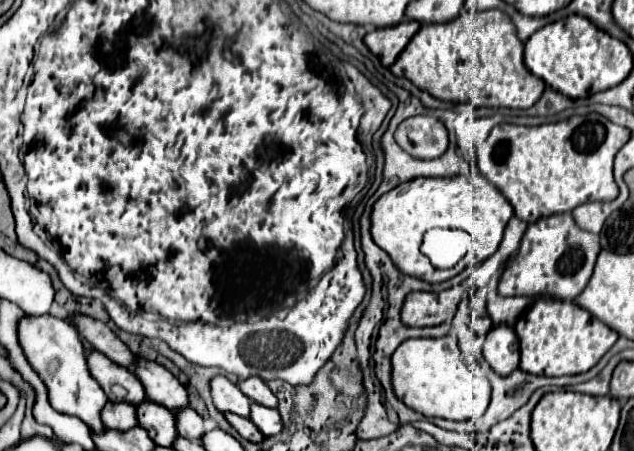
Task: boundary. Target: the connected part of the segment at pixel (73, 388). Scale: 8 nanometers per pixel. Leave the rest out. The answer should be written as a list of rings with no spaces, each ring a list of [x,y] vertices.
[[[44,314],[38,318],[28,316],[18,326],[18,338],[24,346],[24,354],[28,362],[34,364],[34,370],[40,374],[40,378],[48,386],[50,404],[54,406],[54,410],[68,416],[78,416],[92,428],[92,432],[104,434],[106,426],[102,422],[102,408],[106,406],[108,396],[90,374],[78,330],[68,322],[50,314]]]

